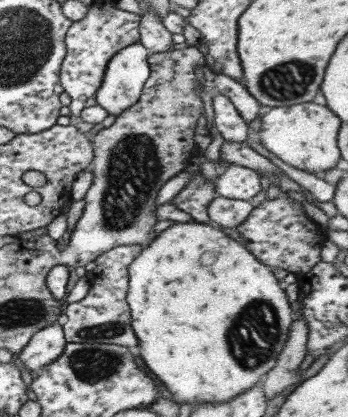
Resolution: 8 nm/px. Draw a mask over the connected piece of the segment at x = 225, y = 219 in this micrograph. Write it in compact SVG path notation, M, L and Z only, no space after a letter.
M215 195L209 202L207 211L209 218L216 224L235 229L249 217L252 208L253 203L250 200L229 199Z

